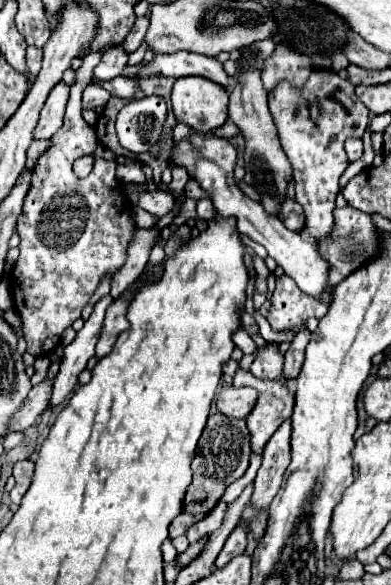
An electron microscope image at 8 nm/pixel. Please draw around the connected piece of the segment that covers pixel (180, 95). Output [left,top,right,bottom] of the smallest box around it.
[171,77,229,133]

